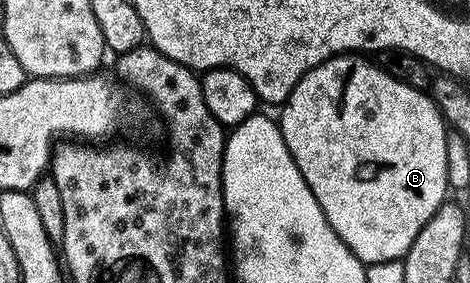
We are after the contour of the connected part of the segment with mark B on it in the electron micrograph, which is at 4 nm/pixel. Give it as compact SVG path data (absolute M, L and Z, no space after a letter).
M348 52L335 55L321 65L312 67L310 72L303 75L303 80L294 86L293 92L290 93L287 101L282 105L281 110L283 112L281 116L279 115L279 123L286 146L293 156L302 178L309 184L314 198L321 204L327 223L338 235L340 242L346 244L359 258L360 262L370 264L404 259L421 228L446 201L449 194L446 154L446 140L449 130L436 101L426 91L423 93L396 80L395 77L364 58L366 58L364 55Z

